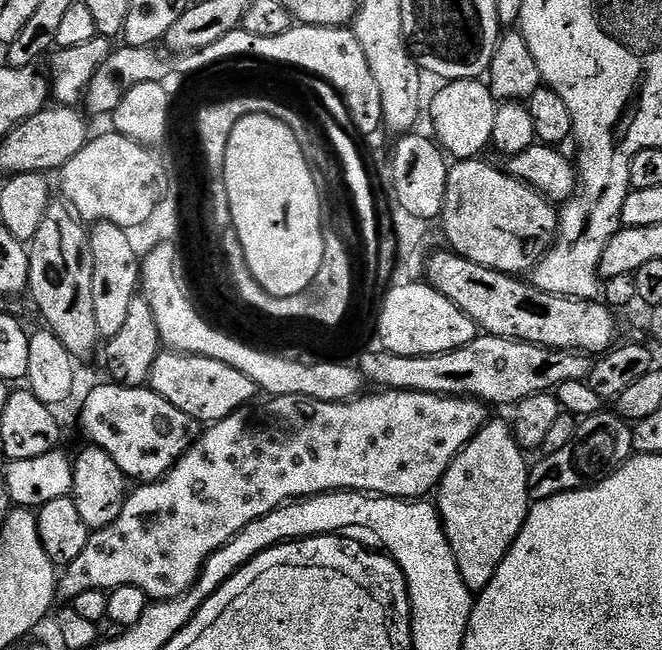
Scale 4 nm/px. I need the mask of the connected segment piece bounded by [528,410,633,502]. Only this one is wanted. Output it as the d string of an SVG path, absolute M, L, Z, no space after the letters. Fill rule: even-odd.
M601 410L593 416L585 416L577 423L576 433L558 454L540 458L537 464L531 465L528 474L528 499L535 502L549 500L558 494L577 492L597 484L609 474L615 472L633 455L632 424L622 419L612 410Z

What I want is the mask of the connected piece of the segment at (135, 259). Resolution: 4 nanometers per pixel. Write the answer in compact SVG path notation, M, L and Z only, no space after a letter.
M96 222L91 225L88 245L92 251L92 283L94 319L98 325L101 341L107 342L122 330L126 322L130 302L138 295L140 286L141 257L132 249L132 240L127 231L116 224Z

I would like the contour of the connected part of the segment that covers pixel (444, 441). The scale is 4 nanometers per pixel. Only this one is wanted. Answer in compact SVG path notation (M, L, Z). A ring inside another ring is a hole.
M380 390L377 396L361 395L355 400L346 400L342 404L334 402L322 402L305 396L278 396L271 401L272 416L280 424L289 424L292 429L289 432L267 432L264 428L255 428L252 424L244 424L243 415L227 416L218 423L205 427L199 433L198 439L188 453L176 461L166 476L160 480L153 480L151 484L140 484L129 491L128 499L122 506L122 514L110 526L97 528L89 535L86 542L86 550L74 558L63 569L58 580L58 592L65 601L71 602L78 598L78 594L86 594L86 590L98 590L103 588L111 590L118 586L138 586L148 595L149 601L177 600L182 594L186 594L196 585L200 578L200 571L204 564L218 549L226 546L240 533L250 522L270 514L275 508L293 500L307 500L310 496L321 496L323 492L362 492L374 496L393 496L395 500L418 500L427 497L427 492L439 489L440 479L446 474L446 470L454 462L454 458L467 444L472 441L474 434L490 419L489 409L481 401L459 396L435 396L434 394L422 394L421 392L393 392Z

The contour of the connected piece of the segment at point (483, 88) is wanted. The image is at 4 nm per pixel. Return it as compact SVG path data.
M459 80L451 81L440 87L430 104L430 116L434 130L432 130L437 143L452 157L455 161L477 159L483 152L484 148L491 145L494 130L494 114L498 107L498 102L493 98L487 83L477 80Z

